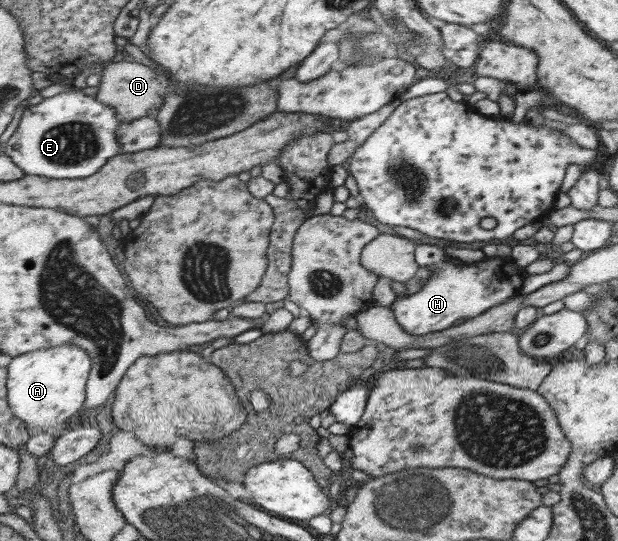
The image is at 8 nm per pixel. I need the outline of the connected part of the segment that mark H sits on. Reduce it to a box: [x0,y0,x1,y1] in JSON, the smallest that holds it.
[393,244,526,336]

